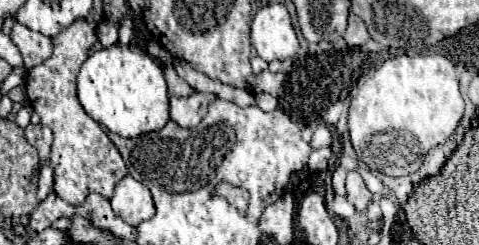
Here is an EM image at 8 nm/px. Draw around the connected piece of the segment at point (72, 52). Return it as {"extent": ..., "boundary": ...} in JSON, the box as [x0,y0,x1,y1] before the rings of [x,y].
{"extent":[25,20,127,206],"boundary":[[[85,20],[73,22],[61,34],[53,36],[53,56],[43,64],[31,68],[25,80],[33,110],[41,116],[41,124],[53,130],[53,194],[73,206],[83,204],[91,192],[99,192],[101,196],[111,198],[115,184],[127,174],[127,166],[115,144],[107,138],[105,130],[101,130],[101,126],[87,116],[77,100],[77,74],[95,42],[95,24],[89,24]]]}

